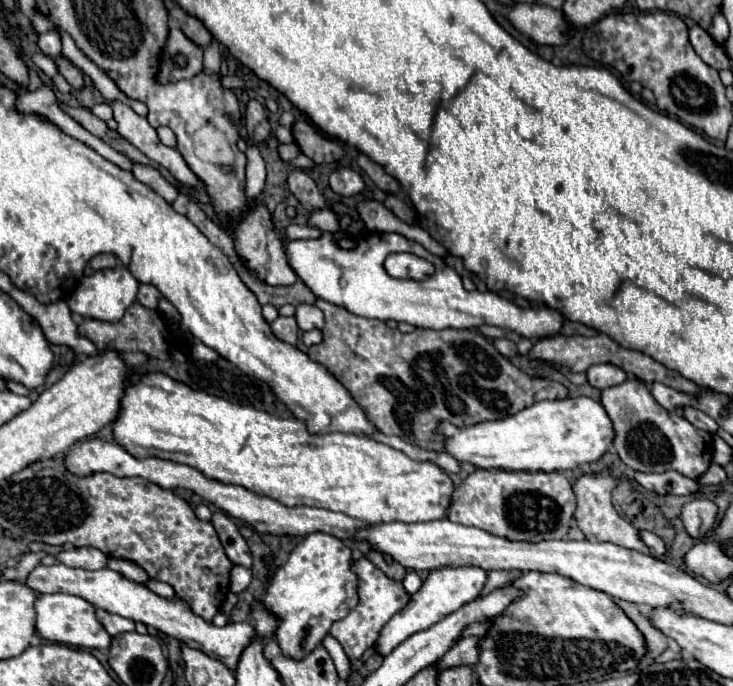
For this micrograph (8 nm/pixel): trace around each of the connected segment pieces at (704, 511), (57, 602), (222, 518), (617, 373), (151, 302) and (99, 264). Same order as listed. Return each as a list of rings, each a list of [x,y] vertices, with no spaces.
[[[695,498],[697,502],[685,502],[681,508],[681,518],[687,532],[693,538],[703,538],[713,526],[717,516],[717,506],[707,498]]]
[[[39,594],[35,602],[35,610],[37,610],[37,634],[51,642],[69,644],[77,648],[97,648],[97,650],[107,650],[111,644],[111,636],[95,618],[95,608],[79,596]]]
[[[215,510],[213,518],[211,518],[215,530],[217,530],[217,536],[225,548],[225,554],[239,566],[245,566],[245,568],[251,568],[251,552],[249,552],[249,546],[245,542],[245,538],[239,534],[235,522],[221,510]]]
[[[597,364],[587,370],[589,384],[599,390],[617,386],[617,384],[625,382],[625,378],[627,378],[627,374],[619,366],[613,366],[613,364]]]
[[[141,284],[139,286],[139,292],[137,292],[137,300],[145,306],[145,308],[149,308],[149,310],[157,310],[157,302],[159,302],[159,290],[155,288],[155,286],[151,286],[151,284]]]
[[[97,254],[91,262],[89,262],[89,270],[91,272],[97,272],[97,270],[103,270],[103,268],[115,268],[117,266],[117,258],[113,254]]]

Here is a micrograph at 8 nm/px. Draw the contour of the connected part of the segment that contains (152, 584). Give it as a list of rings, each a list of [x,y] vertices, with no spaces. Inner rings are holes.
[[[149,580],[149,582],[147,582],[147,588],[149,588],[149,590],[153,590],[155,594],[159,594],[159,596],[167,598],[167,600],[175,600],[175,590],[173,590],[169,584],[165,584],[165,582]]]

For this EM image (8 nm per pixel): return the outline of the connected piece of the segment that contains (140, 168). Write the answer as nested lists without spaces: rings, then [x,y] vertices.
[[[131,162],[131,166],[133,166],[133,170],[131,170],[133,176],[135,176],[139,182],[151,186],[151,188],[153,188],[159,196],[163,196],[167,202],[173,202],[173,200],[177,198],[177,194],[179,194],[177,188],[175,188],[171,182],[167,182],[157,168],[147,166],[147,164],[141,164],[141,162]]]

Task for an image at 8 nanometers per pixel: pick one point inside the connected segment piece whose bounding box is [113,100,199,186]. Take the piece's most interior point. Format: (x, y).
(135, 128)

